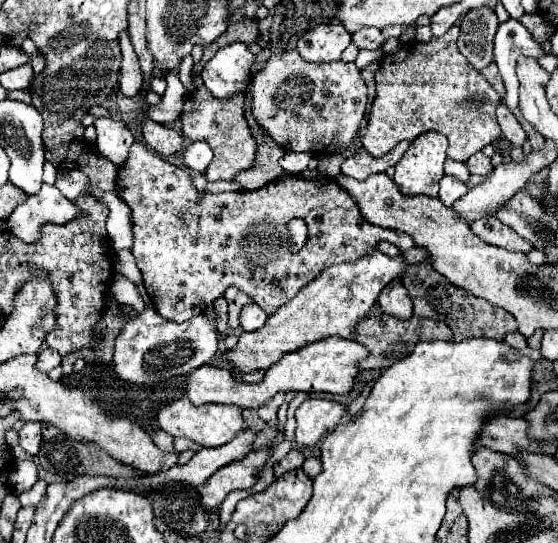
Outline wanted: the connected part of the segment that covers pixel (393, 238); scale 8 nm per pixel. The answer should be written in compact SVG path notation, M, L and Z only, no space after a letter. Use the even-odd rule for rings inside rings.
M140 141L130 147L126 163L118 169L116 193L132 211L132 255L136 257L138 269L142 271L148 297L154 309L164 319L176 323L202 313L208 303L224 295L228 285L244 287L254 303L260 305L268 315L272 315L314 277L318 277L320 271L336 263L360 259L360 255L374 251L378 241L390 241L398 249L414 247L414 239L410 239L410 235L366 223L362 215L358 215L358 209L354 209L354 205L350 203L346 191L340 191L340 187L330 177L322 177L320 181L302 181L300 177L292 175L272 181L256 191L200 195L192 185L192 177L188 175L188 171L182 171L180 167L164 161L160 155L154 155ZM296 217L306 221L308 241L298 253L292 254L286 251L286 223Z

